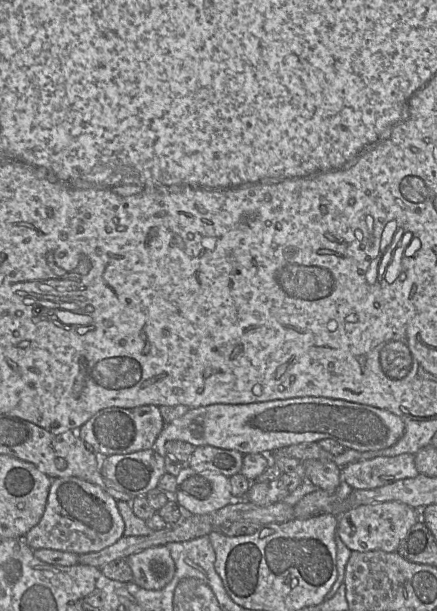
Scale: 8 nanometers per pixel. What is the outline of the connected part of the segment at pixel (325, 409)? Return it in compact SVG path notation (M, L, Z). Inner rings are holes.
M295 397L250 404L212 404L189 409L181 418L165 424L156 439L156 449L167 441L214 446L245 454L272 454L278 449L301 443L332 439L360 452L393 446L403 435L405 422L388 410L326 397Z

